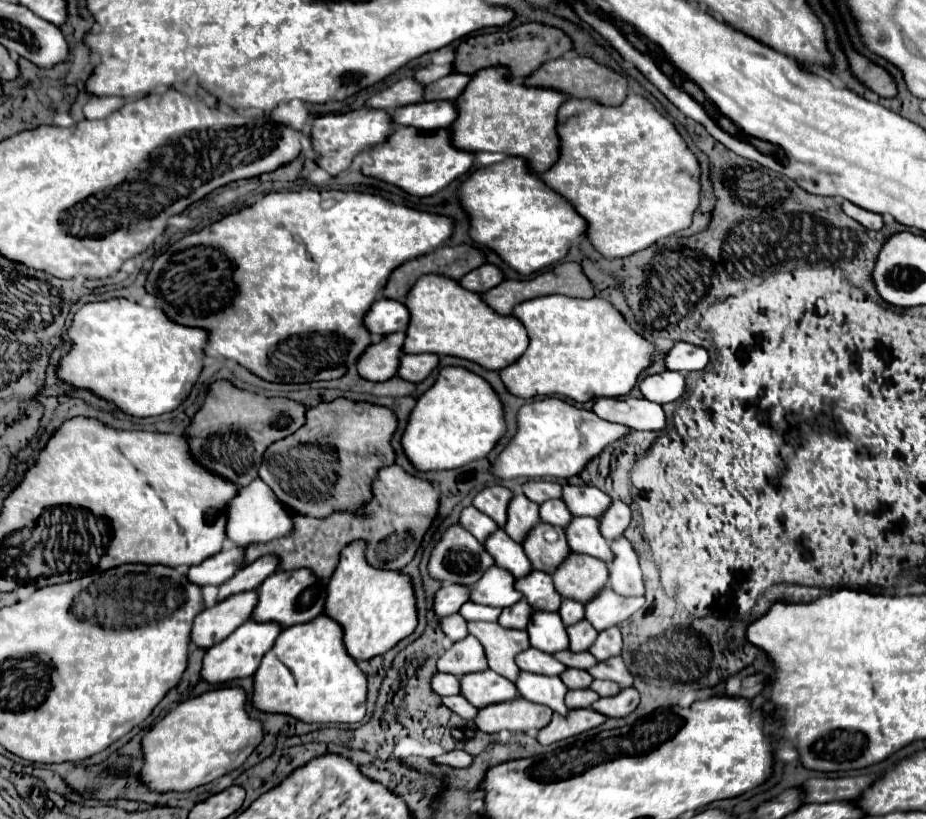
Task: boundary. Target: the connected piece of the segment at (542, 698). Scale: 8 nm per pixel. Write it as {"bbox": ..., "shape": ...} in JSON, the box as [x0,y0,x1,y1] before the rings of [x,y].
{"bbox":[515,671,569,715],"shape":[[[521,671],[515,685],[523,699],[527,699],[531,703],[547,705],[549,709],[553,709],[559,715],[567,715],[569,709],[563,703],[567,687],[559,677],[547,677],[547,675]]]}

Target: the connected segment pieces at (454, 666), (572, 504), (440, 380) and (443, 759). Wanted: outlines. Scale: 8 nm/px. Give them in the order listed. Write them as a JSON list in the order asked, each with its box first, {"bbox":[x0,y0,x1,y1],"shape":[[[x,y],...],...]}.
[{"bbox":[437,635,487,677],"shape":[[[467,635],[463,641],[453,643],[437,661],[437,669],[441,673],[451,673],[455,677],[467,675],[467,673],[477,673],[487,669],[487,659],[483,653],[481,643]]]},{"bbox":[561,485,611,517],"shape":[[[565,485],[561,499],[573,515],[589,515],[589,517],[599,517],[611,505],[609,495],[589,485],[579,485],[579,487]]]},{"bbox":[401,367,505,471],"shape":[[[443,367],[435,379],[435,383],[417,399],[415,407],[411,409],[407,427],[401,435],[401,447],[405,457],[411,461],[411,465],[421,471],[447,471],[463,467],[471,461],[487,457],[487,453],[495,447],[497,439],[505,433],[503,423],[503,405],[491,385],[481,379],[479,375],[463,369],[463,367]]]},{"bbox":[433,751,473,767],"shape":[[[449,751],[449,753],[433,759],[435,765],[449,765],[449,767],[467,767],[467,765],[471,765],[471,761],[473,761],[473,757],[467,755],[465,751]]]}]

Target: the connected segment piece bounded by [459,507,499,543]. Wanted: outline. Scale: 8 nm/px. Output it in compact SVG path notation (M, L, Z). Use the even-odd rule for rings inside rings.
M465 507L461 511L461 517L459 517L459 525L463 525L463 529L467 529L477 541L485 541L493 531L497 531L497 523L491 521L491 517L487 517L485 513L479 513L477 509L473 507Z

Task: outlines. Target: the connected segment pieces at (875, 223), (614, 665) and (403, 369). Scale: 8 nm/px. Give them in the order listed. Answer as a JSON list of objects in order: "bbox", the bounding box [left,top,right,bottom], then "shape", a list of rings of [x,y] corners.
[{"bbox":[841,201,883,231],"shape":[[[843,201],[843,203],[841,203],[841,209],[843,209],[843,213],[847,213],[847,217],[859,221],[859,223],[861,223],[863,227],[867,227],[867,229],[877,231],[877,229],[883,227],[883,219],[881,219],[881,215],[871,213],[871,211],[865,211],[865,209],[853,205],[851,201]]]},{"bbox":[589,657,633,687],"shape":[[[611,657],[607,661],[601,661],[595,667],[591,667],[589,673],[593,679],[609,679],[609,681],[615,681],[623,687],[633,685],[633,675],[627,671],[621,657]]]},{"bbox":[397,353,439,383],"shape":[[[425,353],[425,355],[403,355],[399,359],[399,373],[397,377],[403,377],[411,383],[421,383],[439,363],[437,355]]]}]

